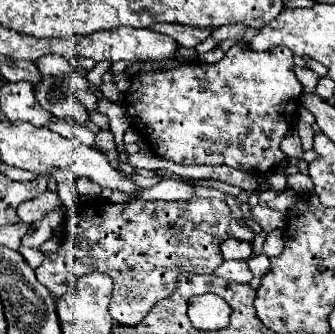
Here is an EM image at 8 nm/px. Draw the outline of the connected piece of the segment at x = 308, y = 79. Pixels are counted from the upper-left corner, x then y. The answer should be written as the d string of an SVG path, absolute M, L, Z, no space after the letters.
M295 65L295 75L301 79L301 85L303 85L305 91L315 93L315 85L317 85L317 81L319 81L319 75L317 75L317 73L313 73L313 71L307 69L307 67L297 67L297 65Z

